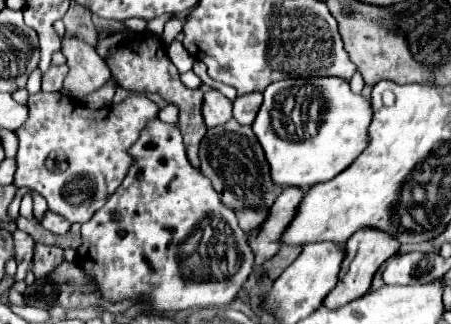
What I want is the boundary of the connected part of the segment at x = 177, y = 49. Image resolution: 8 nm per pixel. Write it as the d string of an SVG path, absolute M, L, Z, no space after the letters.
M173 40L173 42L171 42L167 54L169 54L169 60L177 66L177 70L179 70L181 74L191 70L191 66L193 66L193 56L183 48L183 44L181 44L179 40Z

